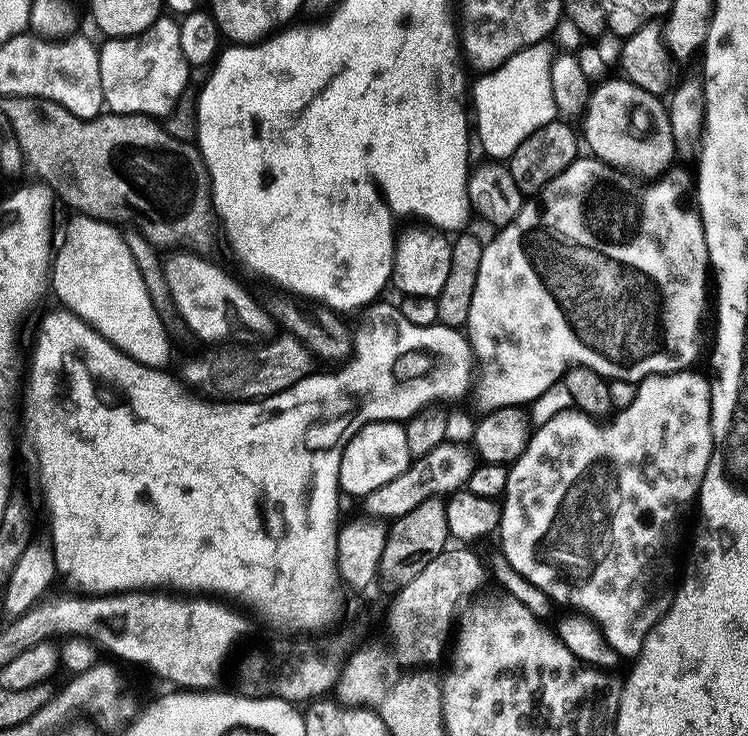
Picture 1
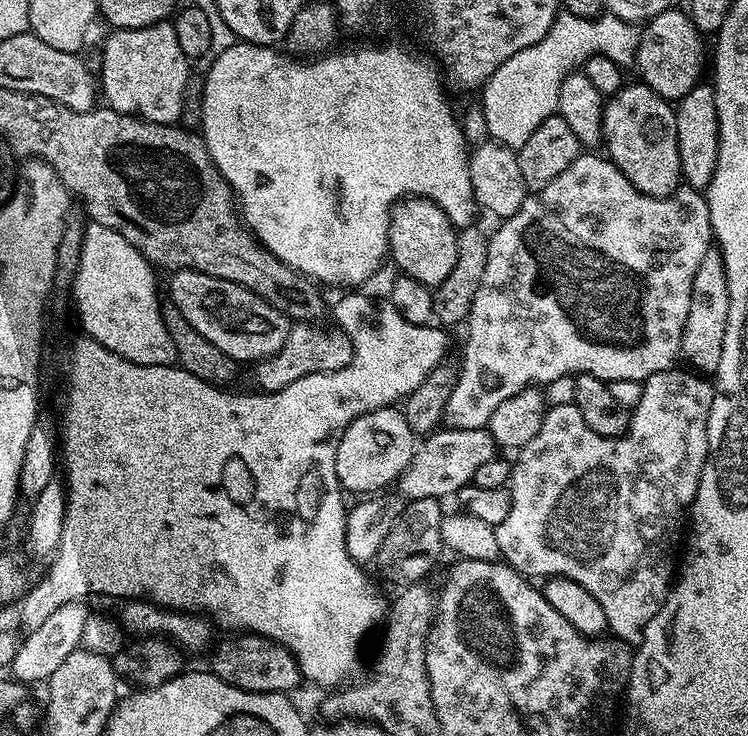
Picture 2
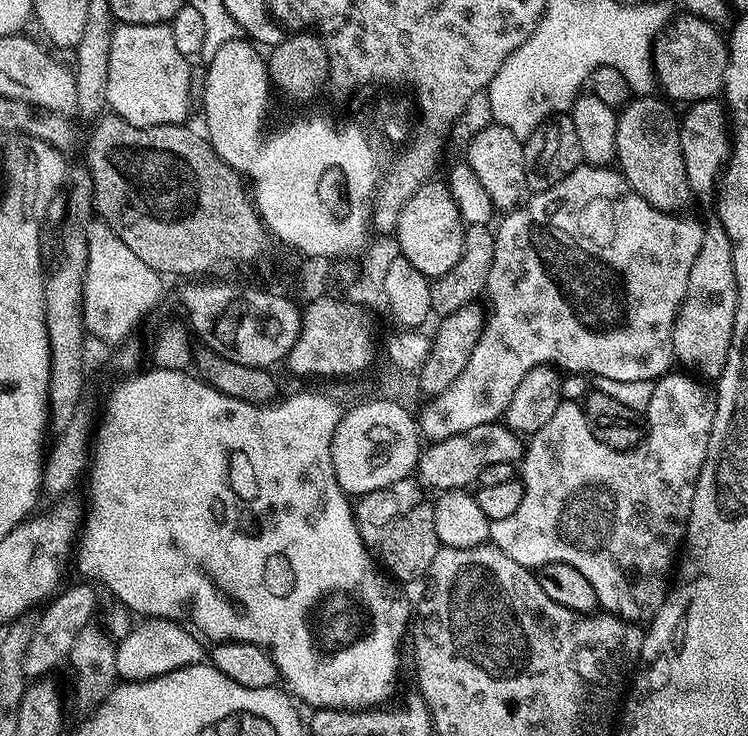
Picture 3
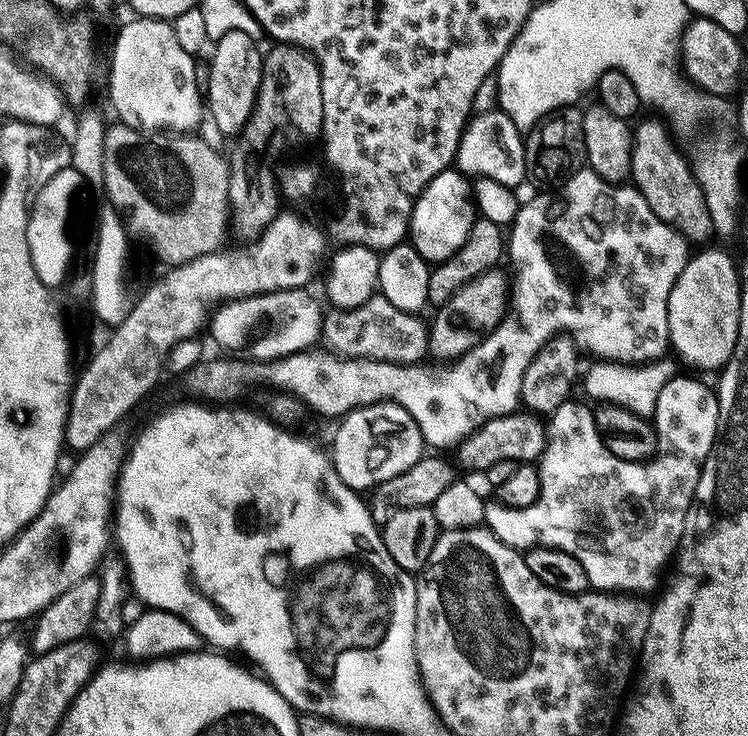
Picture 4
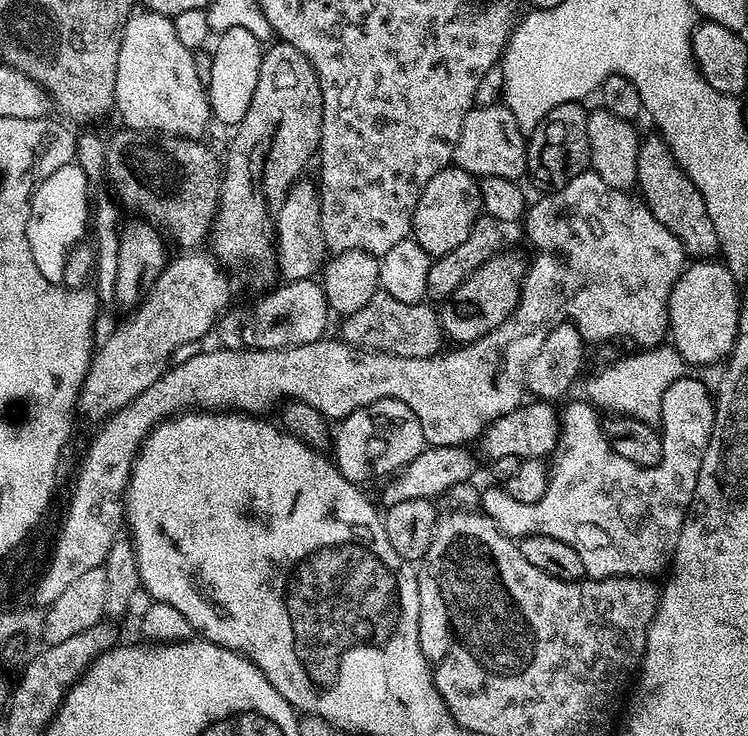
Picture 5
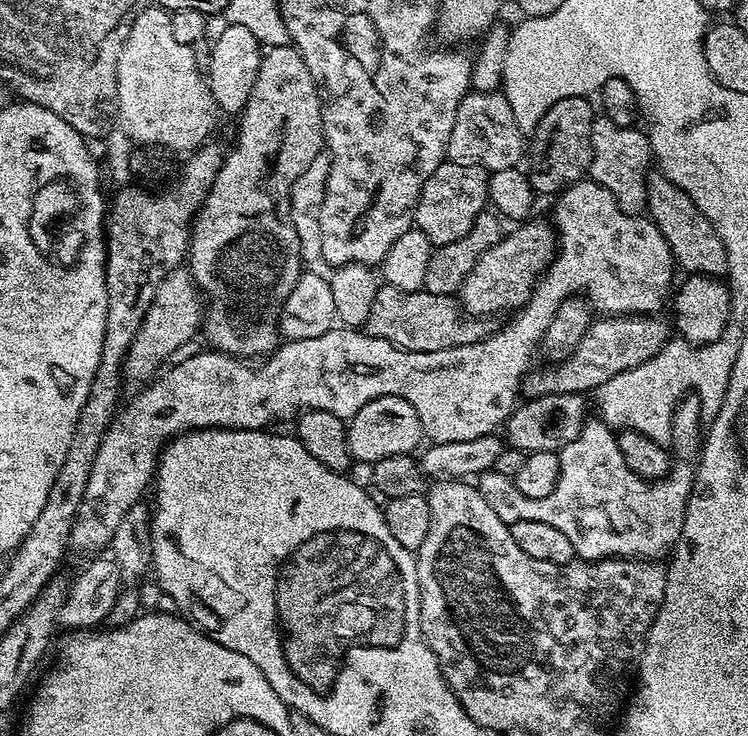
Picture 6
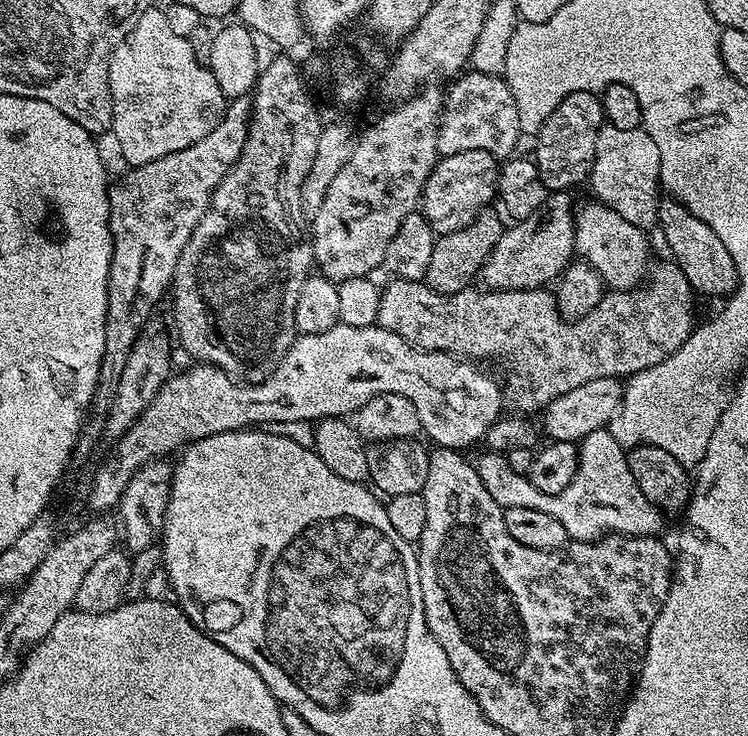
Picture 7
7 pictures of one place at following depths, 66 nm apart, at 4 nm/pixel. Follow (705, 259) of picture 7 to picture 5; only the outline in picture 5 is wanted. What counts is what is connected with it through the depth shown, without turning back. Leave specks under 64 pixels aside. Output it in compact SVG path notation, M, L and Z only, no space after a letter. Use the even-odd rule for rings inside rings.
M645 135L640 142L638 152L638 174L636 182L639 195L648 209L680 240L685 253L692 258L712 258L720 251L718 234L714 230L714 222L710 222L710 214L706 214L706 202L702 202L702 194L694 182L678 166L678 162L668 152L666 142L659 135Z

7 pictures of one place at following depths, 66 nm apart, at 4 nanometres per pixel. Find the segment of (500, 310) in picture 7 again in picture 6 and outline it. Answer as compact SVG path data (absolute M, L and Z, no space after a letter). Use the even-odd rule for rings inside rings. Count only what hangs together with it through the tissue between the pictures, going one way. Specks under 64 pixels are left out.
M384 282L379 285L374 298L366 331L370 336L377 336L411 352L429 352L478 343L486 332L480 324L483 323L479 319L465 315L451 296L439 296L423 290L407 292ZM608 314L603 318L593 319L582 342L571 352L568 359L559 361L555 366L548 366L552 368L544 368L541 372L529 371L522 385L523 395L531 398L567 392L588 394L601 388L606 381L614 378L614 374L622 374L626 370L634 370L634 366L642 366L642 362L650 362L650 358L662 351L670 339L668 324L659 320L660 318L656 314Z

